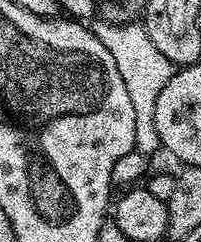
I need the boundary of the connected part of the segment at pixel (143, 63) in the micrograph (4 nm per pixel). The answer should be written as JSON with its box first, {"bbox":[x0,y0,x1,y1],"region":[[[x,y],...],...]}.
{"bbox":[95,23,175,158],"region":[[[144,23],[137,24],[101,24],[95,31],[99,42],[111,50],[115,66],[119,66],[119,75],[123,77],[123,86],[127,86],[127,95],[131,97],[131,106],[135,109],[135,142],[134,149],[150,158],[162,151],[159,130],[155,130],[155,102],[163,94],[163,86],[171,82],[175,65],[155,47],[155,42],[147,34]]]}

